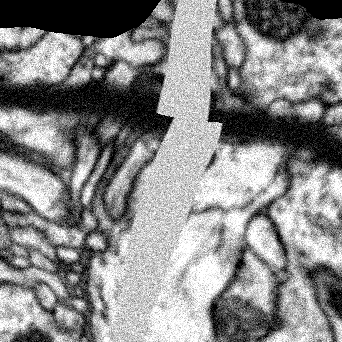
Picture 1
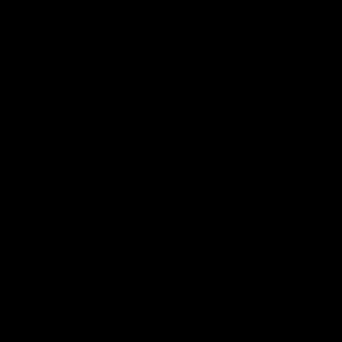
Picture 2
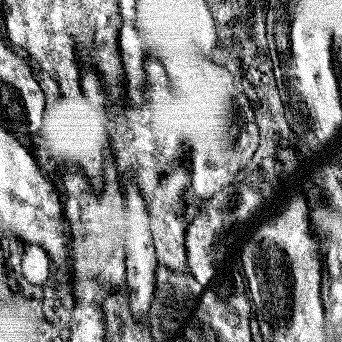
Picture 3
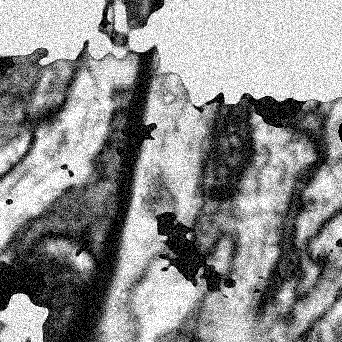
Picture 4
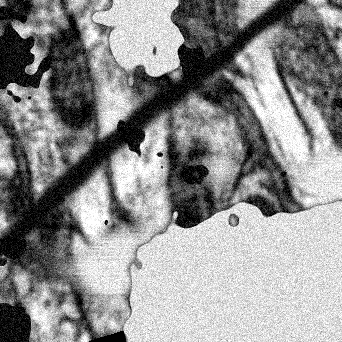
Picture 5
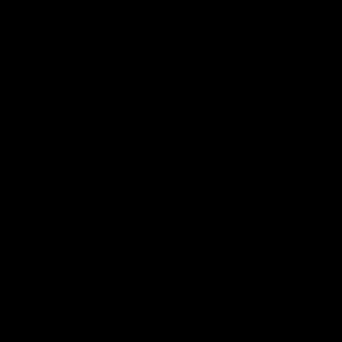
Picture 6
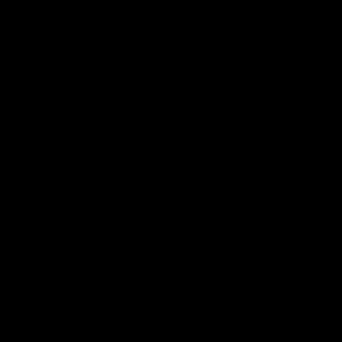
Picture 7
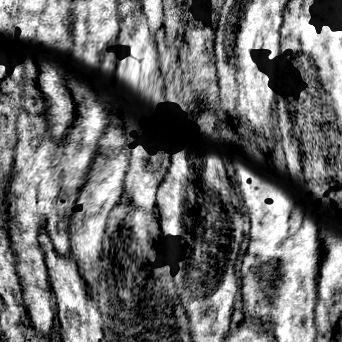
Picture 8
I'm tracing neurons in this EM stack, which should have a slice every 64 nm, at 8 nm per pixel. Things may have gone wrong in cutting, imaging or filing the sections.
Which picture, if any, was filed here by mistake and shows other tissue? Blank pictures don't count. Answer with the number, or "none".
1

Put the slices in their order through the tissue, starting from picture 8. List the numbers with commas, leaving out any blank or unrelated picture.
8, 3, 5, 4

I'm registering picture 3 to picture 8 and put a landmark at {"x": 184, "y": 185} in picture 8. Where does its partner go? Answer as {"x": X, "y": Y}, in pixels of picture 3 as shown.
{"x": 211, "y": 226}

